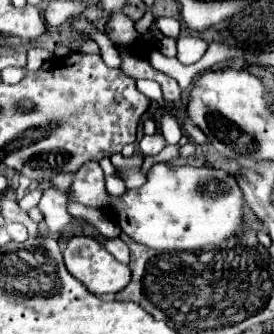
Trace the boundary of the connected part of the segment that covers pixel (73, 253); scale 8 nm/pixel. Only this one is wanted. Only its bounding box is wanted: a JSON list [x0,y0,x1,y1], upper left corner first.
[64,236,130,296]

